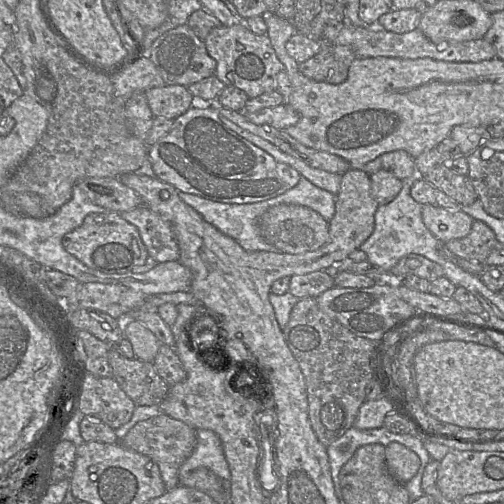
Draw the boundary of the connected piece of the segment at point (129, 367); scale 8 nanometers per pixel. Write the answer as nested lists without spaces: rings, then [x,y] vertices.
[[[110,349],[108,361],[113,378],[136,406],[159,405],[170,386],[157,374],[153,363],[128,359]]]

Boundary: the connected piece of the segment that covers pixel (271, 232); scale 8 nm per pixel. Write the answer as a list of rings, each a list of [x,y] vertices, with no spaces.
[[[301,205],[273,206],[260,217],[258,224],[262,237],[281,253],[302,254],[315,251],[329,240],[329,222],[316,211]]]

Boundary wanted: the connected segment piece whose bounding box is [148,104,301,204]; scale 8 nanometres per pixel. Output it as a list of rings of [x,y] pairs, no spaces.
[[[218,105],[190,108],[174,120],[167,135],[149,147],[155,177],[178,191],[226,204],[262,202],[293,188],[301,175],[293,167],[276,161],[270,154],[227,127]]]

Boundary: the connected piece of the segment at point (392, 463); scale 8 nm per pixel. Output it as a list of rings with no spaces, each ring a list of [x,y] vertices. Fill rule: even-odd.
[[[398,442],[385,446],[385,458],[388,472],[401,484],[411,480],[420,467],[418,455]]]

